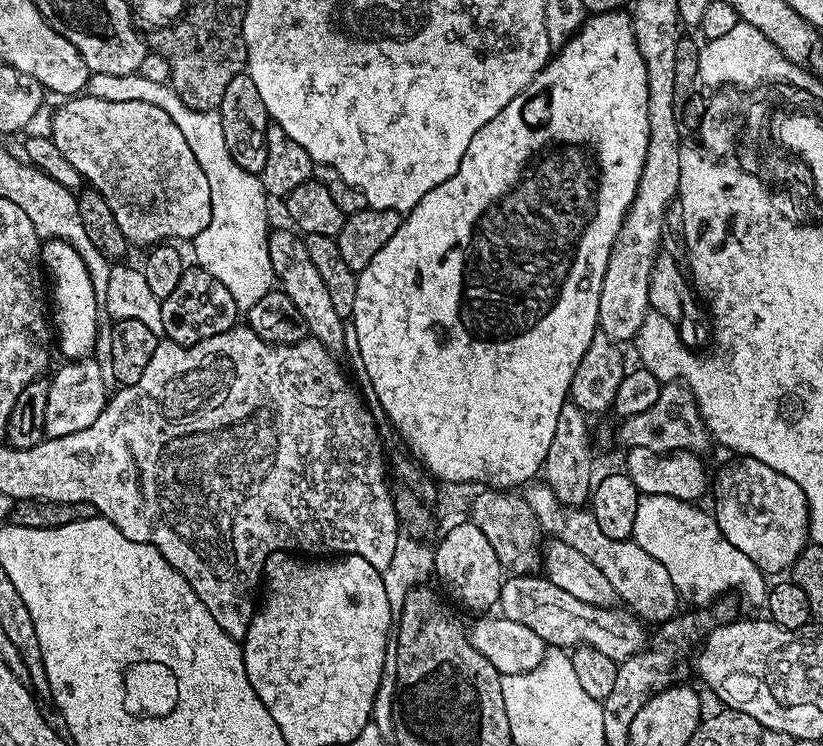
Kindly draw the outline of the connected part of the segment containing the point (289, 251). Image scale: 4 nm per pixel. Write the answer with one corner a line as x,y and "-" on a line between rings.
272,230
268,234
268,253
278,281
279,291
284,292
290,298
290,302
294,302
294,306
298,306
298,314
302,314
306,322
309,337
322,342
322,346
326,346
328,352
340,354
344,348
345,317
339,316
334,310
326,286
322,283
314,262
310,262
310,253
304,245
304,236
292,230
287,231

